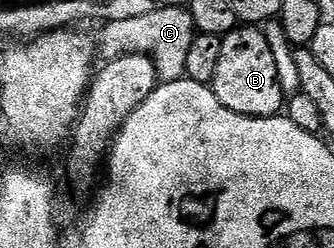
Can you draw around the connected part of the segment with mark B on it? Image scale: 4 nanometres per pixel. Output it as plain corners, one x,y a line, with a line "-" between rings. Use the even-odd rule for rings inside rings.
237,29
227,36
214,90
226,109
248,119
275,119
285,110
286,96
278,77
278,65
274,65
274,53
263,30

